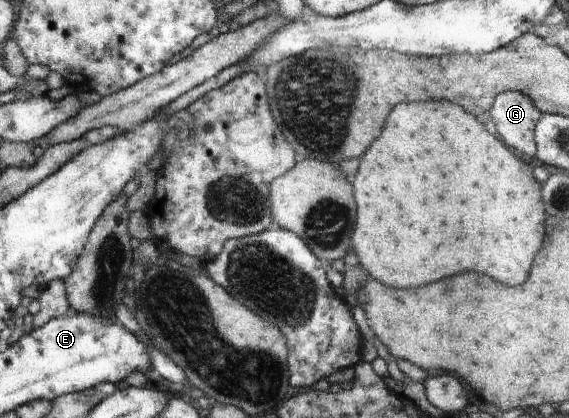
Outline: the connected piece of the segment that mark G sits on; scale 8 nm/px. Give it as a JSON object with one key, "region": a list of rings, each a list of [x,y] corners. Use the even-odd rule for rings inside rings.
{"region":[[[506,91],[490,110],[498,136],[524,156],[537,154],[536,126],[543,113],[529,95]]]}

